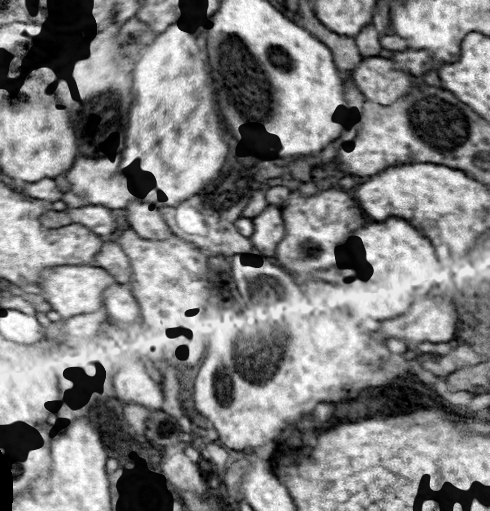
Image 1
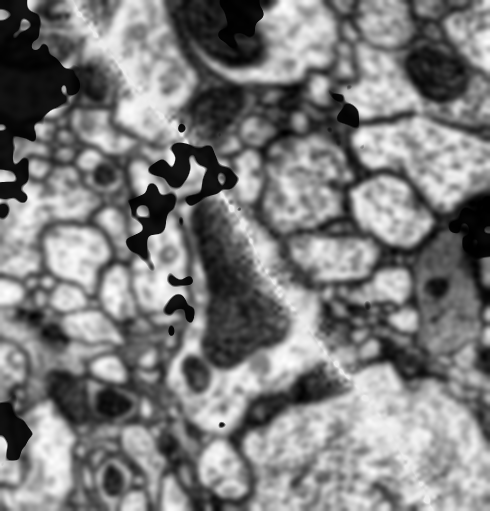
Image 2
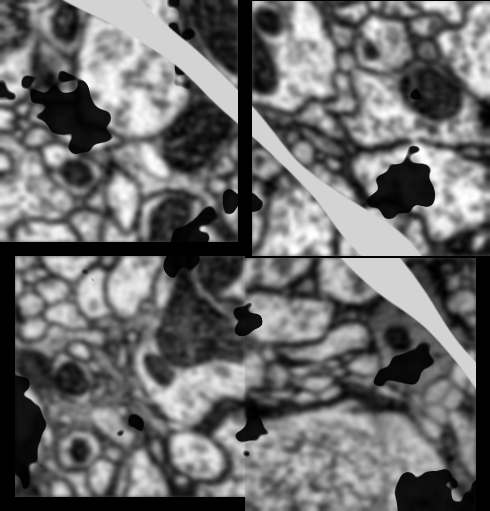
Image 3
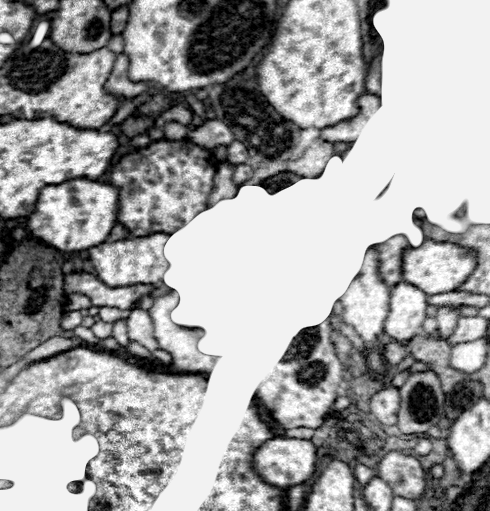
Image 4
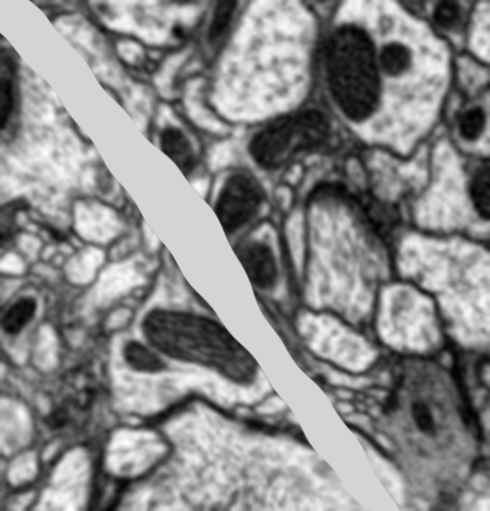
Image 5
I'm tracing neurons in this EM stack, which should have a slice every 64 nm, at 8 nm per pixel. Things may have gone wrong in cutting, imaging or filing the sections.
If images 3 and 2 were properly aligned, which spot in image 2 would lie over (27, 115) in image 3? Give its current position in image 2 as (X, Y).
(70, 125)

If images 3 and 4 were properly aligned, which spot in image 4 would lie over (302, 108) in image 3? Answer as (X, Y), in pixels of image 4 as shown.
(165, 86)

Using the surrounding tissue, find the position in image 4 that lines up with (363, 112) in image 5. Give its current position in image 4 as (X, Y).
(192, 63)

